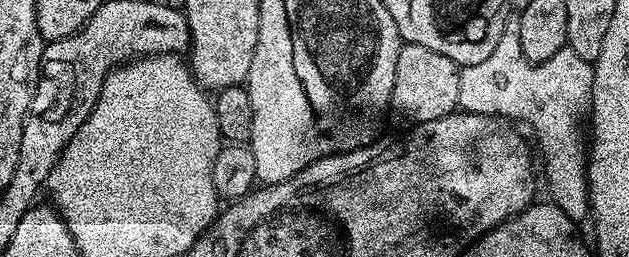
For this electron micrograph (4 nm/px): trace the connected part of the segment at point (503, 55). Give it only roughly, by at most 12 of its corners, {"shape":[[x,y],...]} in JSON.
{"shape":[[519,19],[461,68],[464,111],[537,131],[552,203],[588,221],[593,64],[532,64]]}

